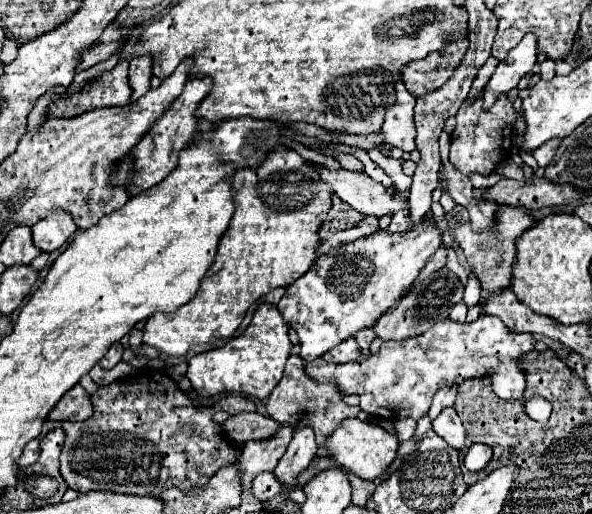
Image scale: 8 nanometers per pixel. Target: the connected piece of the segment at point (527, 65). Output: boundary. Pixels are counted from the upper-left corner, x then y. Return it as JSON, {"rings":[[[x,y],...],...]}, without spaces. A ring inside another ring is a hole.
{"rings":[[[527,34],[515,48],[509,50],[507,58],[499,62],[491,80],[483,92],[483,108],[489,110],[499,94],[507,94],[517,82],[533,70],[537,62],[537,40],[533,34]]]}

